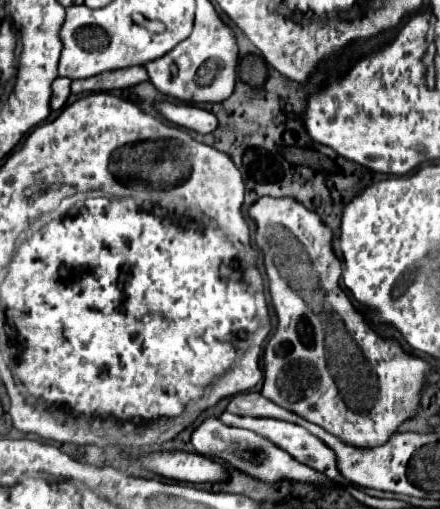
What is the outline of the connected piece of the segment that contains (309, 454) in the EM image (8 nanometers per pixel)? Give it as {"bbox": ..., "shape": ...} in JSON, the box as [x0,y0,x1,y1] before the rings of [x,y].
{"bbox":[219,412,345,484],"shape":[[[223,412],[223,414],[219,416],[219,420],[221,420],[223,424],[227,424],[227,426],[245,428],[245,430],[251,430],[251,432],[255,432],[255,434],[271,440],[271,442],[273,442],[275,446],[279,446],[281,450],[289,452],[295,460],[305,462],[309,468],[313,468],[313,470],[317,470],[317,472],[321,472],[321,474],[329,472],[329,480],[339,482],[339,484],[345,484],[345,478],[343,478],[343,476],[337,472],[337,468],[335,468],[335,456],[333,456],[333,452],[331,452],[323,442],[319,442],[319,438],[313,438],[305,428],[301,428],[301,426],[297,426],[297,424],[283,422],[283,420],[273,420],[273,418],[247,418],[247,416],[235,416],[235,414],[229,414],[229,412]]]}

